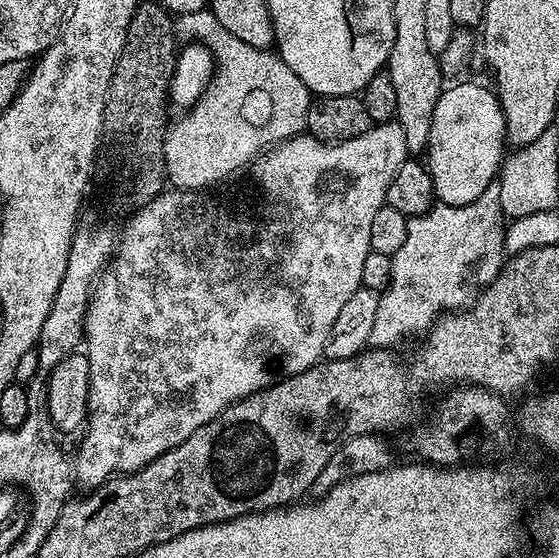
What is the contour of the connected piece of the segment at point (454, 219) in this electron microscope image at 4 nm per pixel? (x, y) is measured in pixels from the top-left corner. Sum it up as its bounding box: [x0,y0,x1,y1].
[370,180,506,347]

